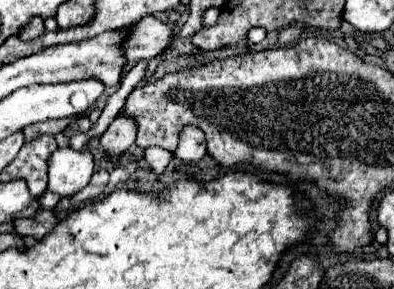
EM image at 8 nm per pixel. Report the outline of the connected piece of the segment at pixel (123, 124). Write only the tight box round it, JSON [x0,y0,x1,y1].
[100,113,138,155]

